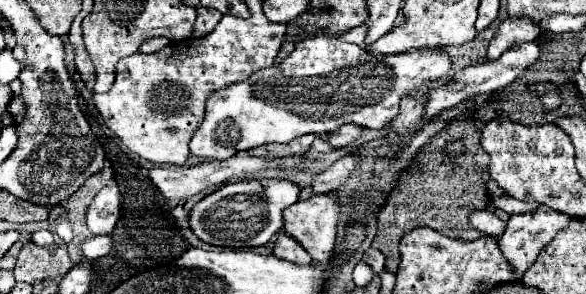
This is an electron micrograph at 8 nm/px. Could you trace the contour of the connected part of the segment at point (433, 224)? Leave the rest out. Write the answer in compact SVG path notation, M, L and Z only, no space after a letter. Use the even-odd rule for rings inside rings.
M480 103L470 107L458 121L452 121L444 129L442 135L434 137L428 147L422 149L422 159L420 163L410 169L398 183L398 187L390 193L388 203L380 209L378 213L378 231L372 241L372 247L380 249L386 257L386 269L390 273L398 271L398 241L404 233L416 227L430 227L440 231L446 237L452 239L466 239L466 241L476 241L486 237L486 233L480 233L474 229L468 221L468 215L478 209L488 207L488 191L486 191L486 181L482 179L482 171L488 165L488 155L482 153L480 149L480 139L478 137L464 137L466 135L476 135L482 131L482 127L496 117L496 111L492 109L492 103ZM452 141L462 141L464 145L464 155L460 159L450 159L446 153L446 145Z

